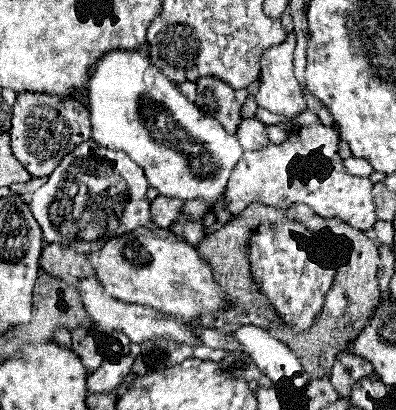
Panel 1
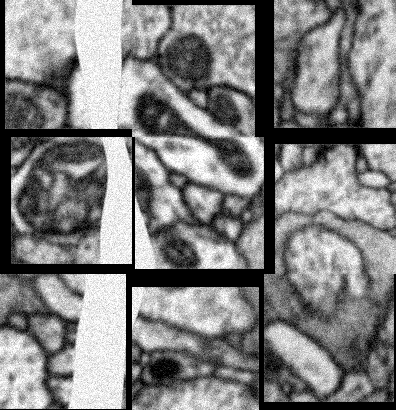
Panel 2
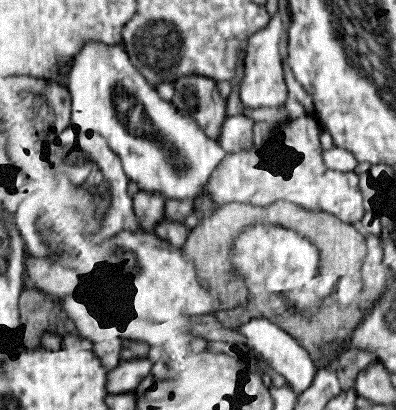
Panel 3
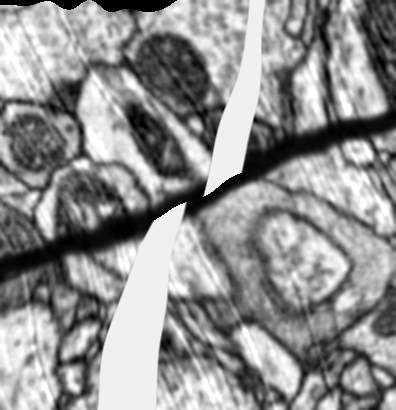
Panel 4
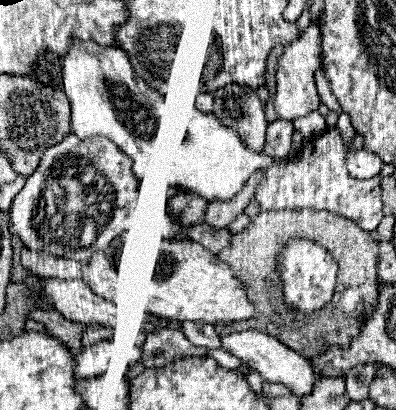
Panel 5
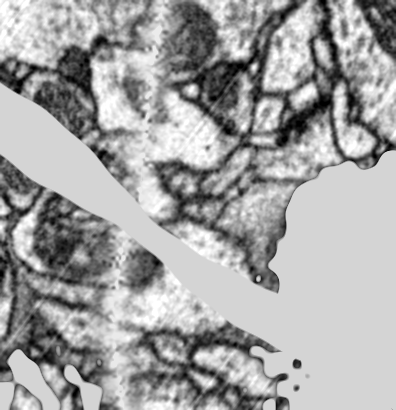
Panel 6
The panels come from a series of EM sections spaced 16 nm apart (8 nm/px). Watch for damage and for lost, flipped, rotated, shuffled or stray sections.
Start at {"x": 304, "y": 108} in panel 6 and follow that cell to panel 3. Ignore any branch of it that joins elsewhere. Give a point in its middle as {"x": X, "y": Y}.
{"x": 275, "y": 115}

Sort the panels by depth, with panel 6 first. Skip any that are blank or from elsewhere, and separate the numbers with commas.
6, 5, 4, 3, 2, 1

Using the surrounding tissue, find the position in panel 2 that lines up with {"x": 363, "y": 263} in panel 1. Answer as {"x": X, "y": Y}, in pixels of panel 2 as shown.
{"x": 393, "y": 258}

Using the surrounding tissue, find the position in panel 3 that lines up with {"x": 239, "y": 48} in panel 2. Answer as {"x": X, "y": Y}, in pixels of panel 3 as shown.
{"x": 215, "y": 31}

